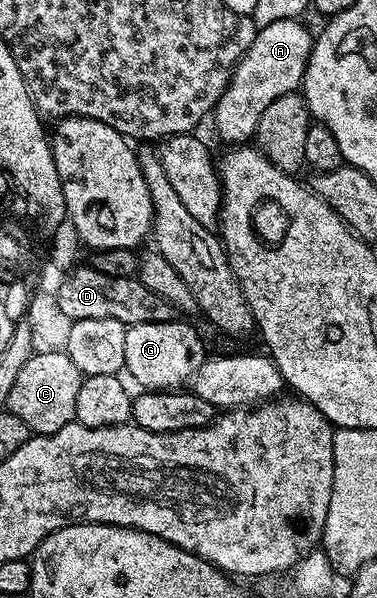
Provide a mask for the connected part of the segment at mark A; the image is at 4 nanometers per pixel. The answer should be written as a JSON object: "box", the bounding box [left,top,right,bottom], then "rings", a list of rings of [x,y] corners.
{"box":[212,19,314,143],"rings":[[[280,19],[276,23],[261,26],[245,55],[235,65],[230,74],[230,82],[220,95],[218,105],[214,108],[212,122],[226,143],[246,143],[258,132],[260,115],[280,95],[295,92],[304,79],[304,71],[308,67],[310,52],[314,46],[312,33],[302,26],[298,19]]]}

